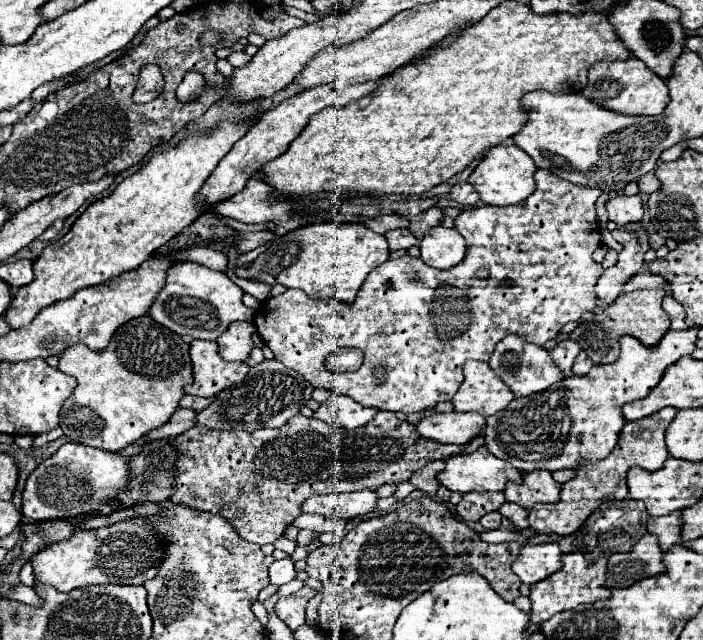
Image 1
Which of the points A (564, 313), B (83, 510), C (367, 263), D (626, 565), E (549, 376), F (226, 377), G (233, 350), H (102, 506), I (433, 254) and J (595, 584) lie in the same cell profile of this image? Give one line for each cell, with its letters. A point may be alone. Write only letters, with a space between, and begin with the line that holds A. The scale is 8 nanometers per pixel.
A
B H
C
D
E
F
G
I
J

